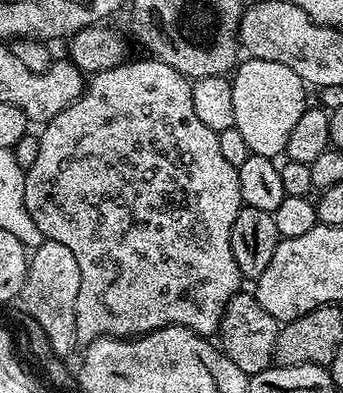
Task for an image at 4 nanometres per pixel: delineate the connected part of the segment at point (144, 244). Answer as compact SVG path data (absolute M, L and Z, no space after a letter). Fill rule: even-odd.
M155 58L132 59L125 59L123 64L110 70L95 73L87 81L83 94L43 125L44 132L39 133L38 159L24 174L26 210L30 218L34 218L34 226L42 230L45 240L62 242L62 246L68 247L78 262L80 285L76 303L76 339L84 346L97 336L145 336L147 332L171 324L194 330L199 336L211 337L219 333L224 307L242 288L238 262L234 262L234 250L230 250L230 226L234 226L234 218L238 218L242 207L237 168L230 166L230 162L226 162L222 155L217 132L203 124L194 111L192 86L188 77L178 74L174 66L166 66L166 62Z

